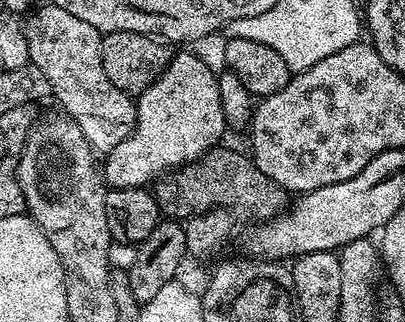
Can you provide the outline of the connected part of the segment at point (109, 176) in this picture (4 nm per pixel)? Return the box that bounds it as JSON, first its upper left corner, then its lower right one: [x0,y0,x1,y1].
[103,53,227,190]

